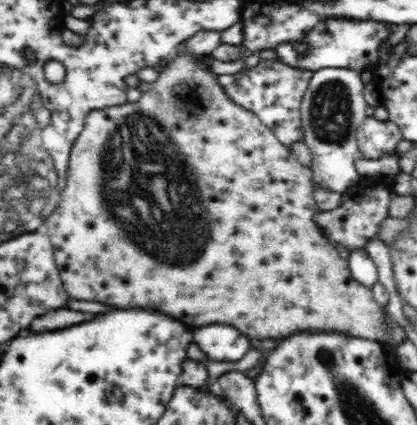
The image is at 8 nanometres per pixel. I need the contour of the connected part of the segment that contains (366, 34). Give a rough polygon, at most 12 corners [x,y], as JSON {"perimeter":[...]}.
{"perimeter":[[328,18],[274,50],[284,64],[362,70],[376,63],[396,25]]}

